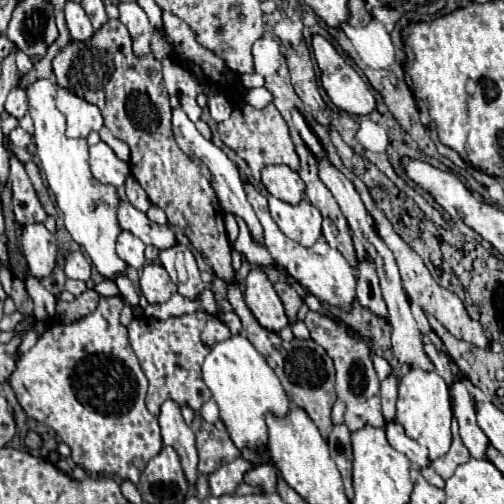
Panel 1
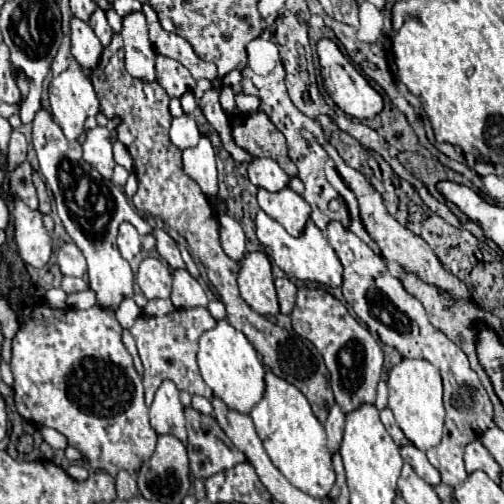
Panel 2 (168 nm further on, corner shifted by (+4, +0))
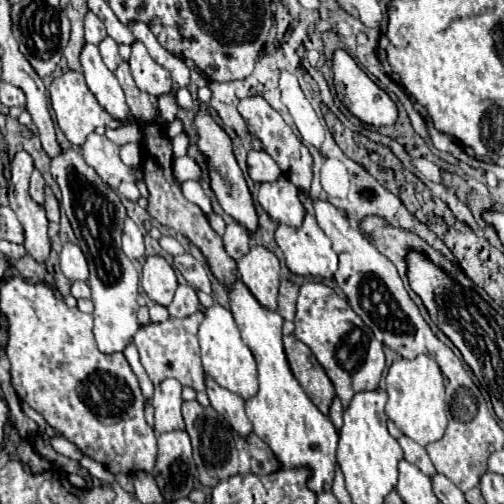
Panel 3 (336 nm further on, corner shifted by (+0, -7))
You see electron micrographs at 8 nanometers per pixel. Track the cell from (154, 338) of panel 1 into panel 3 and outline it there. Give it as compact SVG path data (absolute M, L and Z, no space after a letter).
M199 310L187 318L169 318L161 324L147 324L137 330L135 344L141 356L141 364L145 366L145 372L151 378L153 386L159 386L165 378L175 378L183 386L189 386L197 392L203 392L207 388L205 370L199 358L199 342L197 342L197 330L203 318L205 318L205 312Z

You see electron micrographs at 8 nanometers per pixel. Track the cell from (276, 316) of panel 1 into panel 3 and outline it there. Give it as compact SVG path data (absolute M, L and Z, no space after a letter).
M251 246L249 254L237 262L241 282L249 288L255 300L267 308L277 310L277 290L279 290L279 260L263 246Z

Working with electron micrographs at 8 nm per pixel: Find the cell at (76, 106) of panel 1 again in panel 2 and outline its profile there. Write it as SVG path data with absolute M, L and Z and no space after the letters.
M81 67L65 69L51 79L49 105L67 139L77 139L83 133L85 119L99 113L99 99Z

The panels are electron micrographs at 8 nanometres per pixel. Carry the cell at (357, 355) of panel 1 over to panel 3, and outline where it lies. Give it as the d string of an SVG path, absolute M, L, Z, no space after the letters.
M307 282L301 286L295 316L295 336L311 348L319 364L325 368L325 374L333 382L343 408L351 404L355 394L379 388L379 380L385 370L383 344L375 340L371 328L367 328L351 306L329 286L321 282Z

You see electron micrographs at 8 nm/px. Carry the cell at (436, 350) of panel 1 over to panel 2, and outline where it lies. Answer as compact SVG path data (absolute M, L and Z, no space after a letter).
M339 221L327 223L325 237L343 265L343 285L341 285L343 297L353 307L357 317L367 323L369 331L377 333L385 345L395 347L403 357L427 359L429 363L439 367L445 387L443 401L445 401L447 417L445 417L443 439L435 449L427 451L427 459L439 469L443 483L457 487L467 477L463 467L465 447L471 441L477 441L483 429L489 429L493 425L493 405L479 377L469 367L465 353L429 323L423 305L405 291L403 283L395 275L391 275L381 255L377 255L363 239L359 239L355 233L345 229Z

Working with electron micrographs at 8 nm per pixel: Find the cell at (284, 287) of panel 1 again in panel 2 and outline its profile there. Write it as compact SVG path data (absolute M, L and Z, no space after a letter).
M287 277L275 279L275 287L277 287L277 297L279 297L281 313L283 315L289 315L293 311L293 307L295 307L295 301L297 301L297 287Z

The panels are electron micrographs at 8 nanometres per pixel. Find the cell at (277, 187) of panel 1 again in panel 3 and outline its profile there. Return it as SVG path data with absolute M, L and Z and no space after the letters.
M249 150L247 156L247 166L249 166L249 176L253 182L263 184L263 182L275 182L283 174L281 168L275 164L275 160L263 152L263 150Z

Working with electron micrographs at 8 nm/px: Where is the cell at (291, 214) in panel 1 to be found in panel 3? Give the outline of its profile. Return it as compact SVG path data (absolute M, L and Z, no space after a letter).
M281 176L275 184L263 184L257 200L275 222L291 228L299 228L303 224L305 208L297 196L297 186L287 180L287 176Z

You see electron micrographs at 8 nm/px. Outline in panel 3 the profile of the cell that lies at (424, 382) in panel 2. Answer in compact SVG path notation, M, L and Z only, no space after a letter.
M417 356L415 360L399 360L387 372L387 406L385 414L395 422L395 426L421 446L437 442L443 438L447 428L447 404L445 386L439 366L429 356Z

